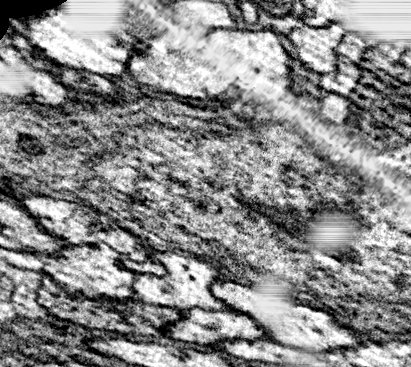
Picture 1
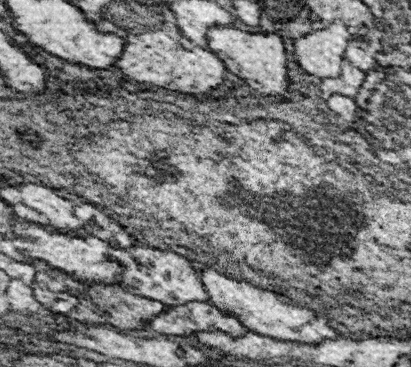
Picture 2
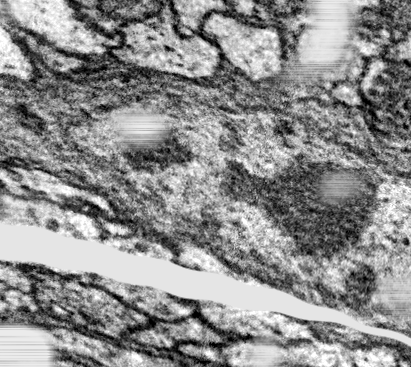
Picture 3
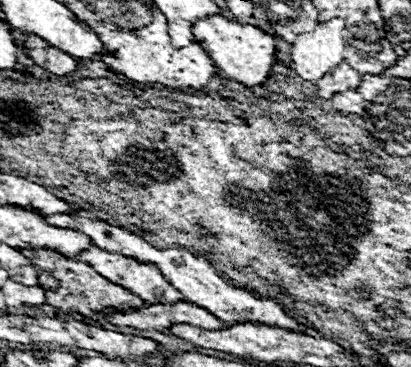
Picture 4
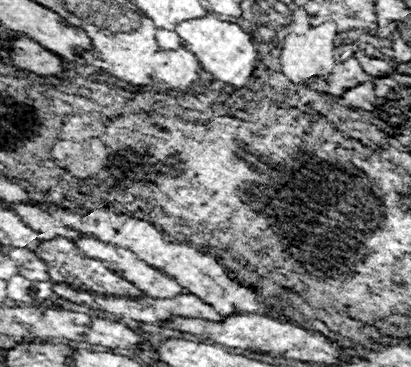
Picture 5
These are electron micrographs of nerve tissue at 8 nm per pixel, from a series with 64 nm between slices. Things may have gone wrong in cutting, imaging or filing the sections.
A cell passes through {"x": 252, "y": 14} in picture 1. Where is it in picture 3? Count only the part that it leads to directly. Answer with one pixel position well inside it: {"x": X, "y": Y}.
{"x": 244, "y": 1}

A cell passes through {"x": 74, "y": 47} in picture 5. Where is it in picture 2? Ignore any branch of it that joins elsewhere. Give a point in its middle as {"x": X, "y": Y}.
{"x": 51, "y": 23}

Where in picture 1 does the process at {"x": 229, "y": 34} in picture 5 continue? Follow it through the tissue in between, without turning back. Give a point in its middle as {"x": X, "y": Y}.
{"x": 259, "y": 61}

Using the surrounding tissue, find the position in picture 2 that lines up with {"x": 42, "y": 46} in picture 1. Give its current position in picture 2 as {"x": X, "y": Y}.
{"x": 37, "y": 42}

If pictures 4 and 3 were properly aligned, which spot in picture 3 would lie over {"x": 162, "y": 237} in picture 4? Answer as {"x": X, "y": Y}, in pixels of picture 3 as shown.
{"x": 165, "y": 224}

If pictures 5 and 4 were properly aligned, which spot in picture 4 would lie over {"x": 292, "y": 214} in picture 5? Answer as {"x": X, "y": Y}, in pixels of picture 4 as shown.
{"x": 283, "y": 219}

